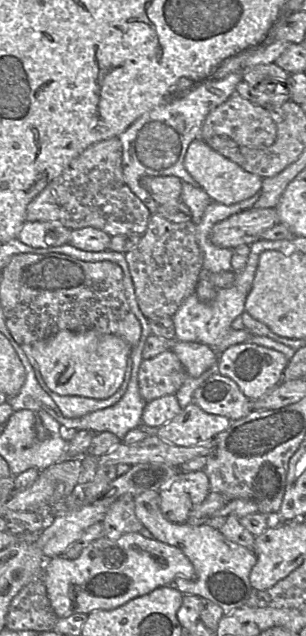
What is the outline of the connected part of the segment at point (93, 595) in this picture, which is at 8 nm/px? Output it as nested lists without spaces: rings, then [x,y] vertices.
[[[128,533],[119,539],[101,537],[74,560],[63,556],[46,560],[42,569],[51,607],[59,619],[73,614],[112,610],[157,588],[172,586],[178,578],[194,579],[195,571],[184,553],[154,538]]]

